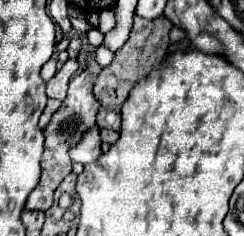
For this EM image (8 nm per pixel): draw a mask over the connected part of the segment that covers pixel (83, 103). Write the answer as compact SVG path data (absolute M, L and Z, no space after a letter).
M89 52L87 54L87 68L81 74L71 78L69 94L63 100L63 106L53 114L49 126L43 130L43 134L45 134L45 150L43 150L40 160L40 180L37 188L33 190L33 194L29 194L25 210L41 210L41 212L45 212L47 208L51 208L54 191L65 176L71 172L73 164L69 160L69 148L81 140L81 136L83 136L83 132L87 128L95 126L95 116L97 116L97 110L99 110L99 102L95 100L91 86L93 86L93 82L95 82L99 72L101 72L101 68L99 68L99 64L95 60L95 52Z

